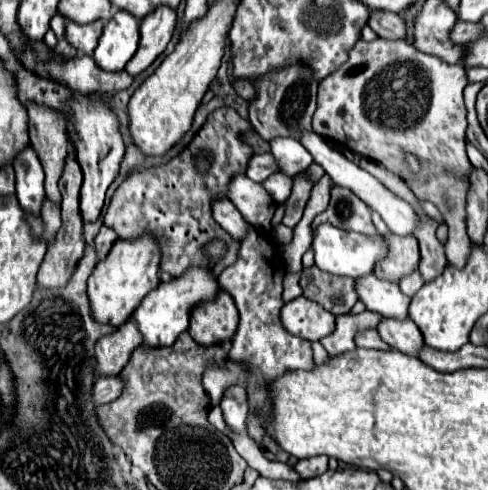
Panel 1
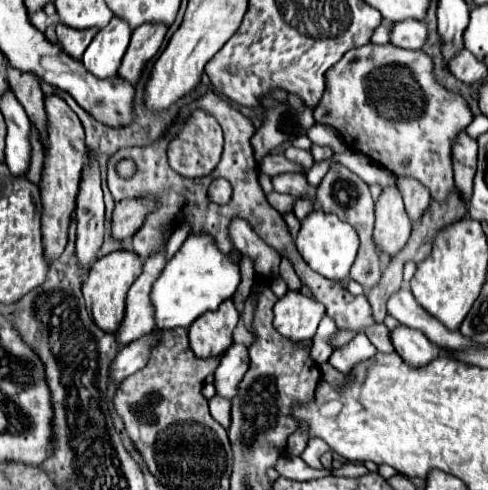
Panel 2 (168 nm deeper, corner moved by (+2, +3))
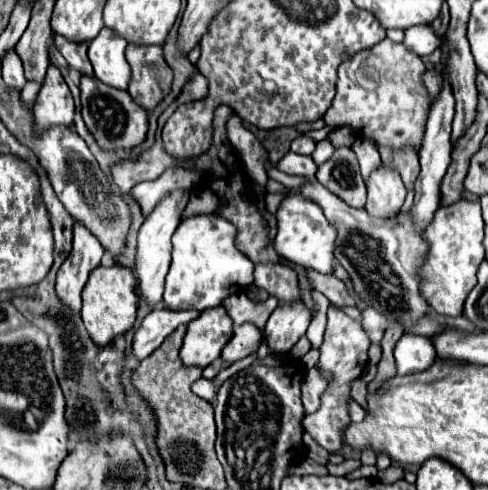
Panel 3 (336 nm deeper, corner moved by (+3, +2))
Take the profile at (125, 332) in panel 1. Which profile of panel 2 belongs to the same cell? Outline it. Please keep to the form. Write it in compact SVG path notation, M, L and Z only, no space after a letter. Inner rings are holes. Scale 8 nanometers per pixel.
M165 251L149 257L143 265L143 273L131 285L129 295L127 295L125 317L117 331L117 343L121 347L149 335L155 329L149 291L151 291L151 285L155 283L155 279L161 275L163 267L165 267Z

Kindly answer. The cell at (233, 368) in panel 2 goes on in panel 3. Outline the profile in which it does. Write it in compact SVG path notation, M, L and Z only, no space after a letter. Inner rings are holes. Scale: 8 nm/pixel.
M254 324L236 326L232 340L222 350L222 360L226 360L226 362L242 360L248 354L256 352L258 346L260 346L260 342L262 342L262 332Z

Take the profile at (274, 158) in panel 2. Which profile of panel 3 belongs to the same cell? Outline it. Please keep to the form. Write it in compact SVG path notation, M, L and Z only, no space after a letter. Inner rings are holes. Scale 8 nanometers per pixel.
M288 152L288 154L278 162L278 170L286 172L286 174L306 176L306 178L312 180L314 174L316 174L316 162L312 160L312 156L302 156L302 154Z

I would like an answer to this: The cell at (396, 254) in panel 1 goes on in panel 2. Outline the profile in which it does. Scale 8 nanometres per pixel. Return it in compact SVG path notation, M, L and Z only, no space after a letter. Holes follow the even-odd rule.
M397 187L383 189L375 203L375 231L373 241L381 255L395 257L411 237L411 221L405 213L403 199Z

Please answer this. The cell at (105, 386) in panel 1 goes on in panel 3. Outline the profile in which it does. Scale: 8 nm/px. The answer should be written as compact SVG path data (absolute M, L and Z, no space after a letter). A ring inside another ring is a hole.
M164 306L152 310L144 318L142 326L136 330L134 346L132 346L134 356L138 360L144 360L164 342L164 338L172 330L176 330L180 324L190 324L198 316L200 316L200 312L168 312L168 308L164 308Z

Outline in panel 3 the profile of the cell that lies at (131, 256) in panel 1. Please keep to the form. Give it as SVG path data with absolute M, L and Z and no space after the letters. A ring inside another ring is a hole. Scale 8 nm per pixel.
M118 264L104 268L98 266L90 272L90 278L82 290L82 322L92 336L96 346L108 346L116 336L128 332L136 322L138 310L138 294L136 294L136 278L128 268Z

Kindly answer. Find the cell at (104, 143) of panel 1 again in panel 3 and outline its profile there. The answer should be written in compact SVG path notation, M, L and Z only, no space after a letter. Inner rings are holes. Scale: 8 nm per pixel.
M74 224L74 248L56 276L56 296L72 312L80 312L80 292L88 274L100 266L104 248L82 224Z

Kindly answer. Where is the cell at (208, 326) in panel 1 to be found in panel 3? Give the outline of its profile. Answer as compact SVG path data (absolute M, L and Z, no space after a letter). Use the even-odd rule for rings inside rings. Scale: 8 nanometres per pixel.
M222 306L204 310L202 316L188 324L180 358L184 366L206 368L220 358L222 348L232 338L232 320Z

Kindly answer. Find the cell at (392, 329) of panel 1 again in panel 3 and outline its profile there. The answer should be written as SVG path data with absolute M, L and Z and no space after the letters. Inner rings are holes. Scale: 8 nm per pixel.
M404 334L394 348L398 376L410 376L428 370L436 360L432 340L418 334Z

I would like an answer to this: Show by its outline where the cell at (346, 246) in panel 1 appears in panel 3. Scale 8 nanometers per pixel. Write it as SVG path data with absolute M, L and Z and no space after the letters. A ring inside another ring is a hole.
M290 192L282 200L276 212L276 218L278 218L278 234L274 238L274 250L292 264L300 264L300 266L318 270L322 274L332 274L336 230L326 220L322 208L316 202L300 196L298 192Z

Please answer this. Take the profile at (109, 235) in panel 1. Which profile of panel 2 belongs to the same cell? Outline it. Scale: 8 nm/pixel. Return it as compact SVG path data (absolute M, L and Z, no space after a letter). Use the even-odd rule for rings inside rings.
M125 199L119 201L113 209L111 217L111 237L117 241L131 239L133 233L141 227L145 215L155 207L153 201L147 199Z

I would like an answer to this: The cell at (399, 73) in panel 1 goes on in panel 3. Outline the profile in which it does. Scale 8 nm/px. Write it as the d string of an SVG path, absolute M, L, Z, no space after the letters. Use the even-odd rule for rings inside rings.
M384 38L340 66L336 98L328 108L324 122L330 128L352 126L358 134L372 138L376 146L420 148L430 110L430 98L422 84L424 70L426 66L420 56L404 48L404 44Z

